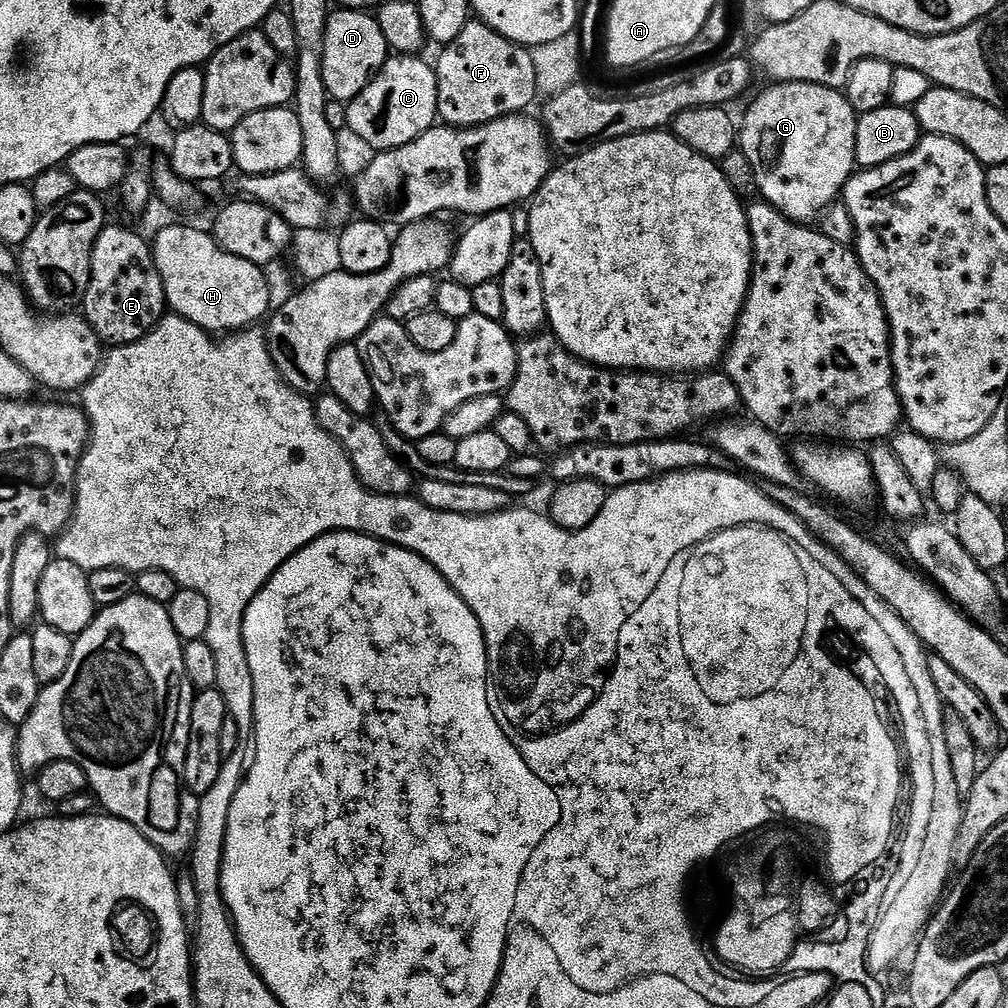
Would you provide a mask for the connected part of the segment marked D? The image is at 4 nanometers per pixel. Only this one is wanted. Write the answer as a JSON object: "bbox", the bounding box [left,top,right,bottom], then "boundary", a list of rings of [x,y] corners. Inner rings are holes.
{"bbox":[322,10,390,102],"boundary":[[[364,10],[333,11],[328,18],[326,36],[324,38],[324,53],[322,54],[322,78],[326,82],[326,90],[333,101],[351,102],[376,77],[385,62],[388,61],[390,49],[386,38],[382,38],[382,30],[378,26],[375,15]]]}

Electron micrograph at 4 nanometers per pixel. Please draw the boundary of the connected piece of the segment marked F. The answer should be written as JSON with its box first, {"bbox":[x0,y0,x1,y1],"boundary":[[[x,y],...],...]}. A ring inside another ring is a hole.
{"bbox":[435,18,537,128],"boundary":[[[478,18],[469,19],[467,26],[454,38],[454,42],[443,45],[440,61],[435,61],[438,82],[438,116],[445,125],[453,128],[477,128],[504,116],[524,114],[532,103],[537,103],[535,90],[534,58],[523,44],[515,44],[486,26]]]}

